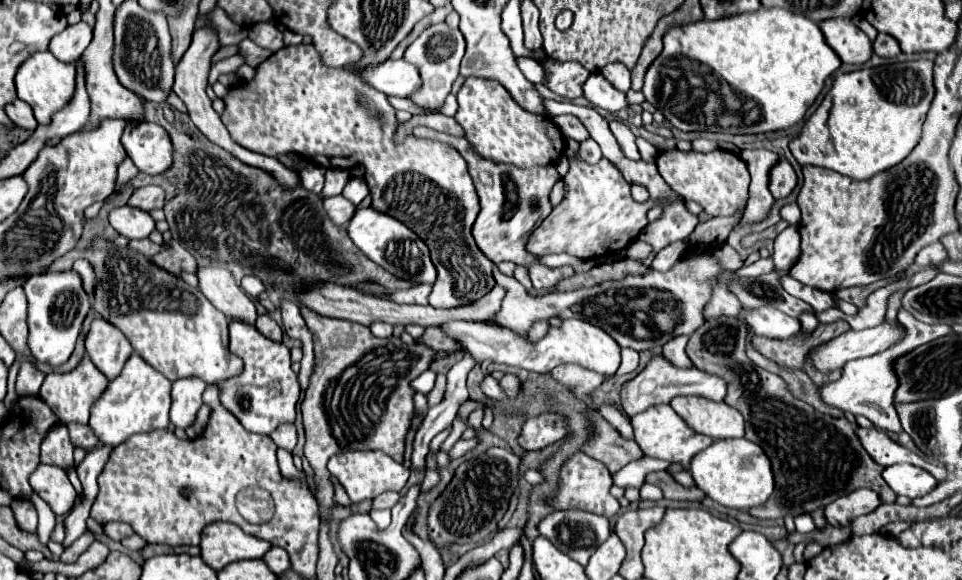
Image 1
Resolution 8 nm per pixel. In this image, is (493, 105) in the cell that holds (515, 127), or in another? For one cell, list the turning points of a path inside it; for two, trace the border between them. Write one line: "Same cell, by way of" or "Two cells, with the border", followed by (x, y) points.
Same cell, by way of (505, 105)

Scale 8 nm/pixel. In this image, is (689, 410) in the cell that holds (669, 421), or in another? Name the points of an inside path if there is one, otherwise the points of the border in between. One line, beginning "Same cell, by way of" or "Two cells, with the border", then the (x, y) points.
Two cells, with the border (669, 404), (674, 409), (674, 412), (681, 416), (682, 420), (694, 432), (705, 434), (713, 438), (713, 440)

